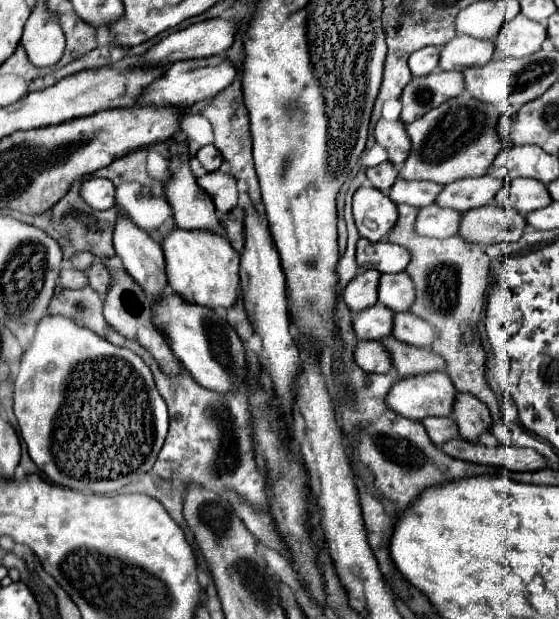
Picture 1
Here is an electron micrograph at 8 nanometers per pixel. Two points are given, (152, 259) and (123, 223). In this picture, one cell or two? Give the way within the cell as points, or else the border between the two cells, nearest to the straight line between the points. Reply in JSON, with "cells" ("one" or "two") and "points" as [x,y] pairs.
{"cells":"one","points":[[138,240]]}

